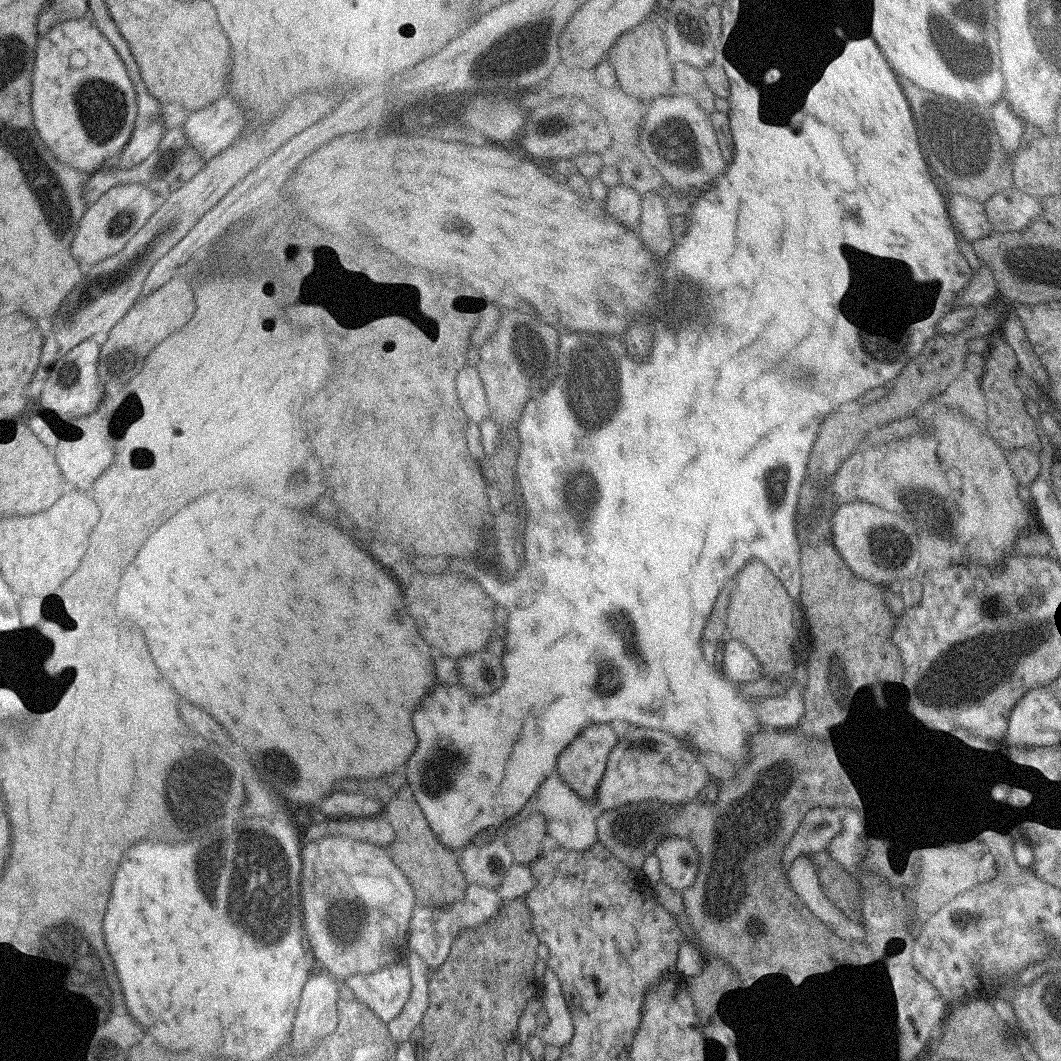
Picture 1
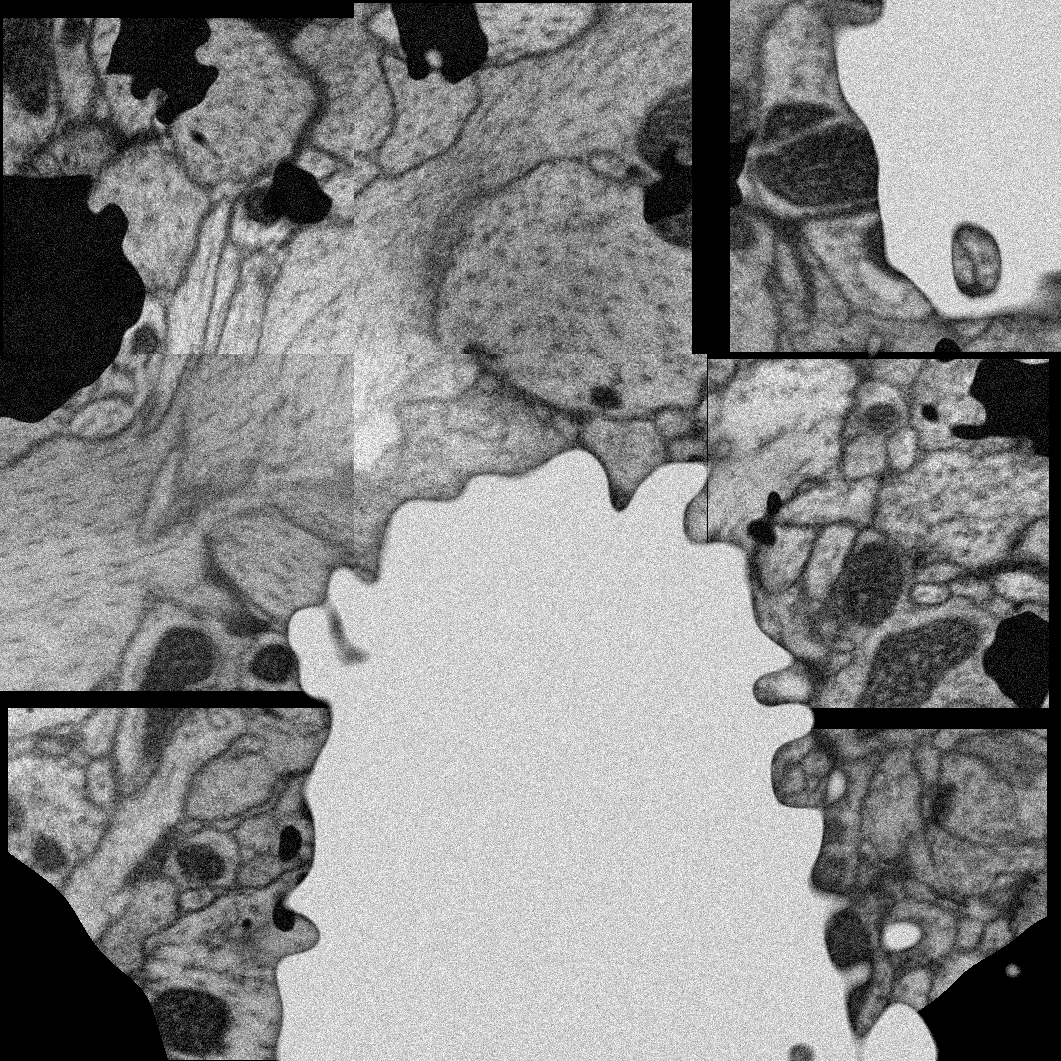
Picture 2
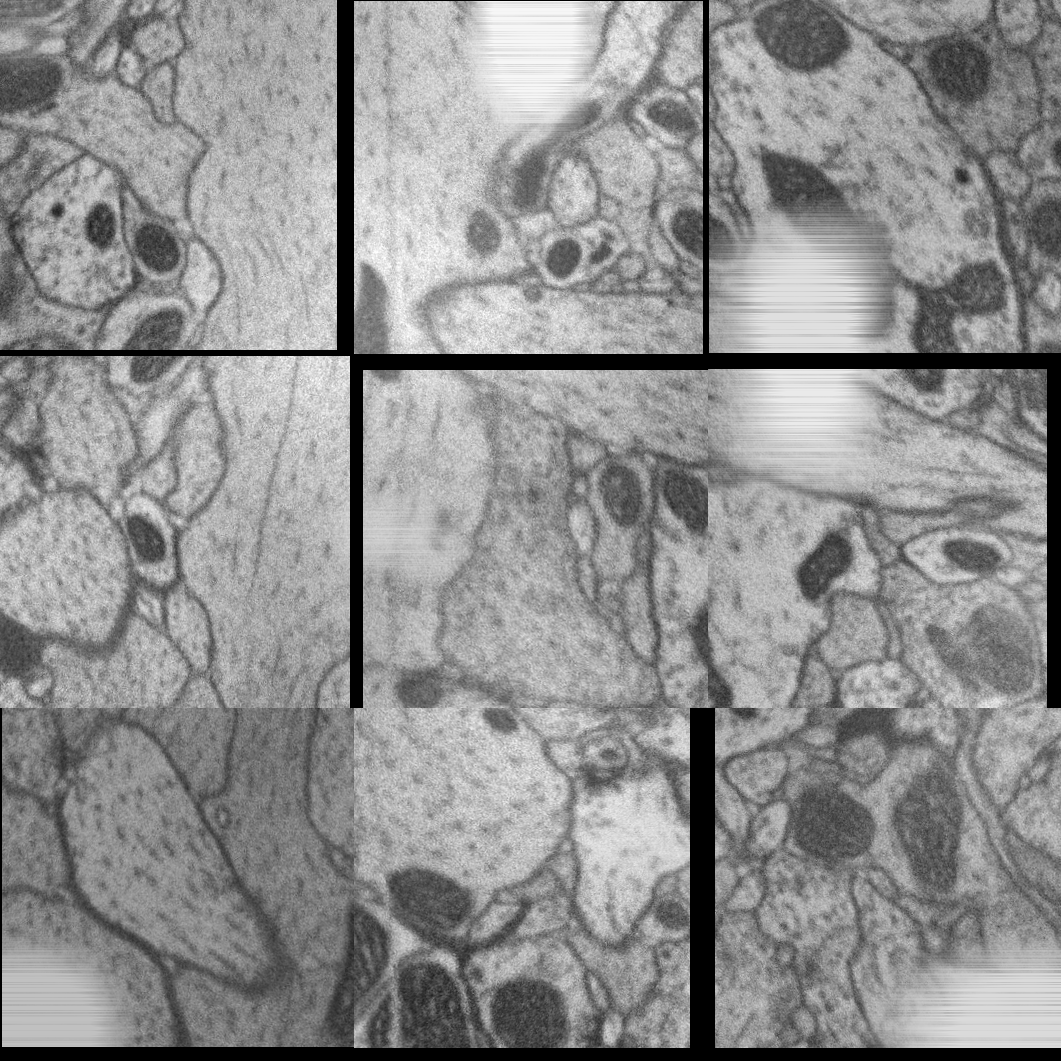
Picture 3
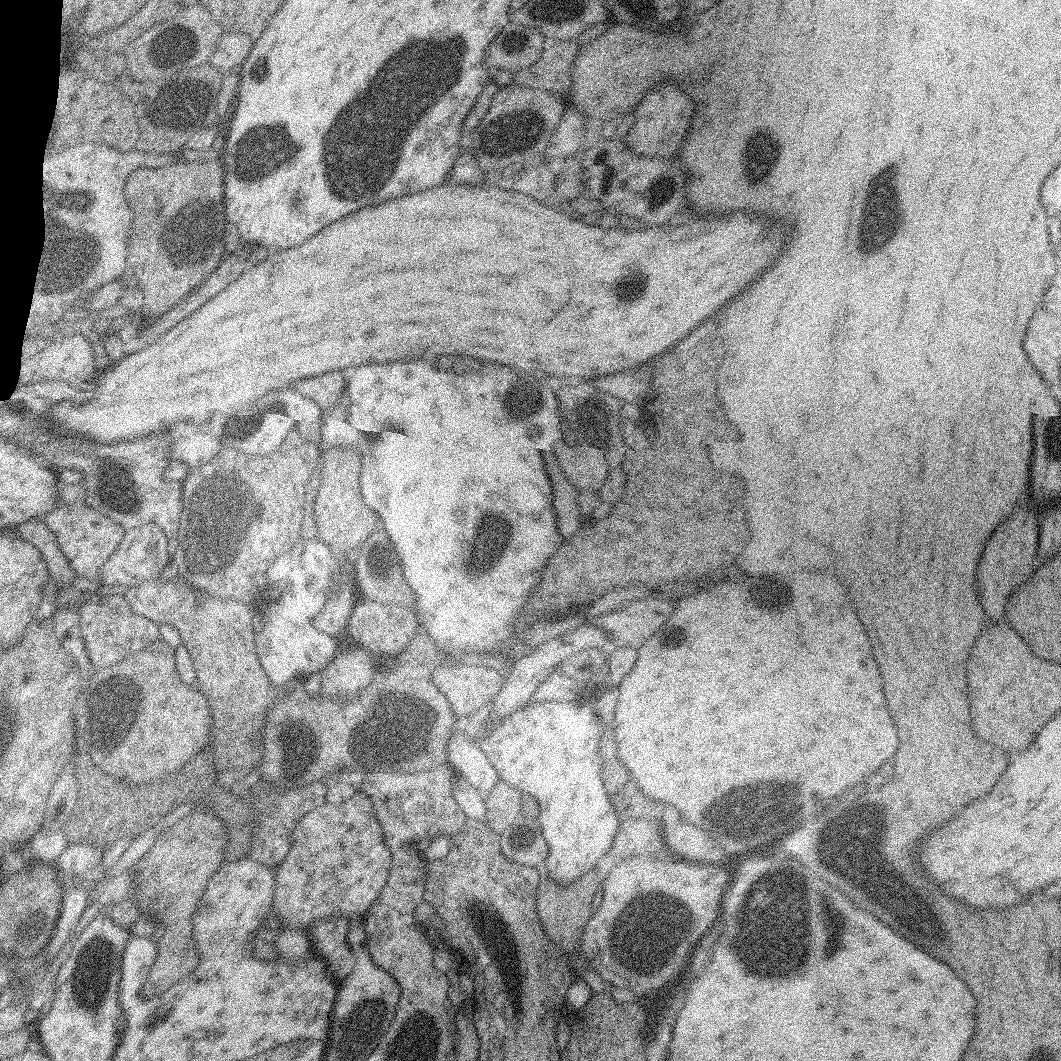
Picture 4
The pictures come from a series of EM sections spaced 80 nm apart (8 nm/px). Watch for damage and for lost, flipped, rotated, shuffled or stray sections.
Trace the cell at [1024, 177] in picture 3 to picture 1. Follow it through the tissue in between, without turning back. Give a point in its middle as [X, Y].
[971, 221]

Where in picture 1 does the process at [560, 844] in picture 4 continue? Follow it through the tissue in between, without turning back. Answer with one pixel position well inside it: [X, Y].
[832, 253]

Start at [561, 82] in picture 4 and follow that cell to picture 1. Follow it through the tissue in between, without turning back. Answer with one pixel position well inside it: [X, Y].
[688, 81]

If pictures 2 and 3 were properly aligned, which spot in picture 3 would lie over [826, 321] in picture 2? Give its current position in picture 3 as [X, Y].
[551, 902]

